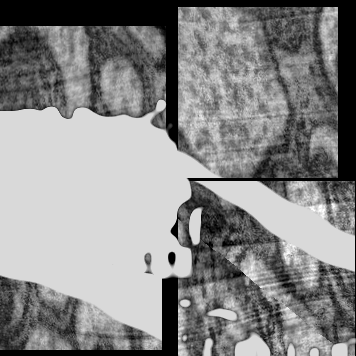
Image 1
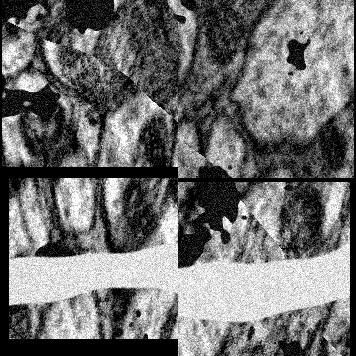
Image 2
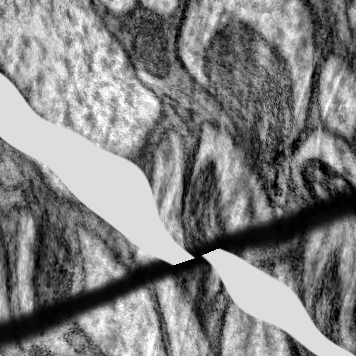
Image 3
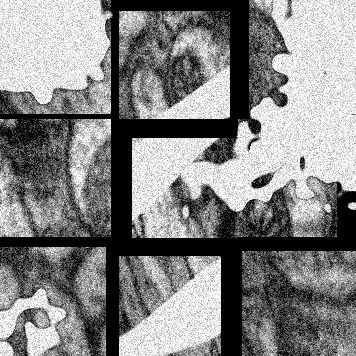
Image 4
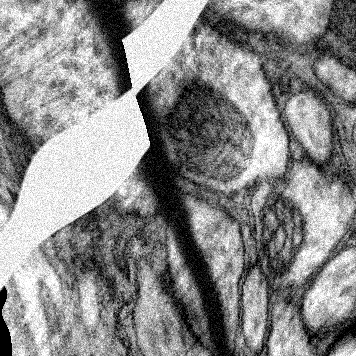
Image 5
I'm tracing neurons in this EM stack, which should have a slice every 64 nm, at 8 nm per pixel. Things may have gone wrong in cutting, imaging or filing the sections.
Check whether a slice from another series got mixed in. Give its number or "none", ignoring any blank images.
none

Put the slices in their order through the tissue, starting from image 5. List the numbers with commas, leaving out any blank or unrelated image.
5, 1, 4, 3, 2

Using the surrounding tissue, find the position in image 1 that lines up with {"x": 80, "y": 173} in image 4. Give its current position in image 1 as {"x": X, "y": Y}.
{"x": 333, "y": 38}

